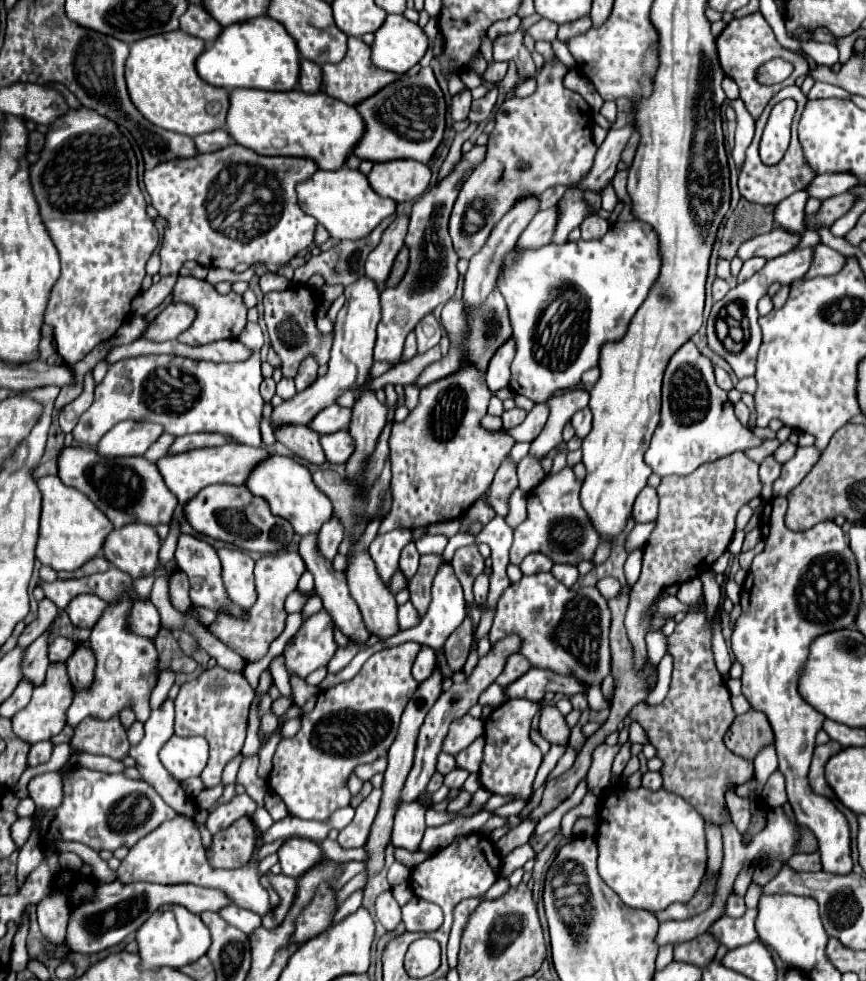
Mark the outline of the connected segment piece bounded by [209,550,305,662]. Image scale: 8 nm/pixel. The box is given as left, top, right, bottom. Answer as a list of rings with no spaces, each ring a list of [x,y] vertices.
[[[287,550],[285,554],[265,554],[255,564],[255,590],[257,590],[257,602],[245,610],[243,618],[235,618],[233,614],[221,612],[217,614],[215,622],[209,624],[209,632],[219,638],[227,648],[237,652],[245,662],[257,662],[267,652],[269,646],[279,634],[285,630],[285,598],[297,588],[297,580],[305,572],[305,564],[301,556],[295,550]]]

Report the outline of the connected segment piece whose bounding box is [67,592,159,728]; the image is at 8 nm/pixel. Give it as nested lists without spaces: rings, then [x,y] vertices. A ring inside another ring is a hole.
[[[121,594],[117,600],[109,602],[103,616],[91,630],[89,642],[97,660],[95,678],[87,688],[73,688],[73,704],[67,708],[67,724],[75,728],[85,718],[109,720],[123,712],[125,708],[135,712],[136,720],[145,722],[149,718],[149,696],[157,686],[157,648],[153,640],[141,638],[129,630],[129,612],[133,608],[133,598]]]

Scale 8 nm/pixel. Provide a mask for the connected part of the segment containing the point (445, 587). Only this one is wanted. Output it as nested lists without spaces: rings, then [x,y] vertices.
[[[441,562],[437,574],[435,574],[435,580],[433,580],[433,588],[431,588],[431,594],[433,594],[433,602],[427,610],[427,614],[423,616],[423,620],[419,622],[419,626],[411,628],[411,630],[401,630],[399,634],[395,634],[391,640],[387,640],[387,644],[383,642],[377,642],[371,650],[377,652],[379,648],[389,648],[389,646],[397,646],[397,644],[403,644],[407,640],[413,640],[413,642],[419,642],[419,644],[427,644],[431,646],[433,650],[441,650],[443,644],[445,644],[445,638],[449,638],[449,634],[463,622],[465,618],[465,600],[463,600],[463,588],[453,572],[453,566],[449,562]]]

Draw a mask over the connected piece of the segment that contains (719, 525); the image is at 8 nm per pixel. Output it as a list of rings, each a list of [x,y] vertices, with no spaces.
[[[743,452],[729,454],[717,462],[705,462],[689,476],[669,476],[661,480],[657,488],[657,528],[651,532],[651,538],[643,548],[643,570],[631,590],[631,602],[625,616],[627,636],[637,650],[635,666],[641,668],[647,656],[645,634],[651,624],[649,610],[659,590],[673,584],[683,584],[689,578],[709,572],[713,562],[727,550],[727,544],[731,542],[739,508],[751,498],[759,498],[761,488],[759,464],[749,460]]]

